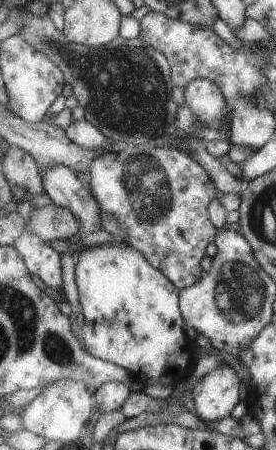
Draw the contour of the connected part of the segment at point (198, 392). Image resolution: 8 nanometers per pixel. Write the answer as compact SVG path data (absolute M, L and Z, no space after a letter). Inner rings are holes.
M224 365L203 376L193 387L195 413L206 422L220 422L230 418L240 397L240 377L230 367Z

